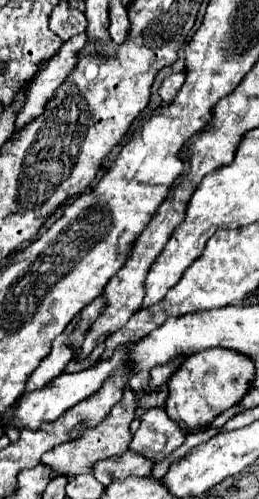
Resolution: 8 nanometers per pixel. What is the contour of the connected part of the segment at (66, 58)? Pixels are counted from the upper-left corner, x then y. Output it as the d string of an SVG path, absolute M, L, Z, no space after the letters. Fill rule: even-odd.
M86 32L72 36L70 40L66 40L62 44L62 48L58 50L58 54L54 54L54 58L50 58L50 62L36 74L34 82L30 82L28 90L26 90L26 104L22 108L22 112L16 116L16 130L24 128L30 120L34 120L38 114L44 112L46 102L54 96L56 88L66 80L66 76L74 70L78 58L78 50L84 46L86 42Z

